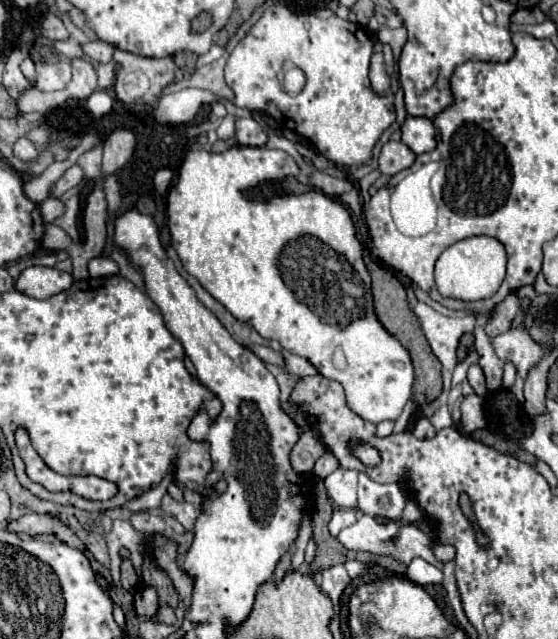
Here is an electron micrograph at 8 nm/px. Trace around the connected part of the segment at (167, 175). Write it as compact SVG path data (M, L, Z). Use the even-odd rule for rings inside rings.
M160 169L156 173L156 177L154 177L154 187L156 187L156 191L160 195L166 195L170 185L172 185L172 181L174 181L174 173L170 169Z

